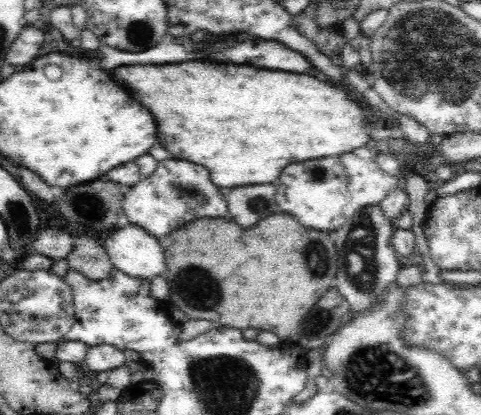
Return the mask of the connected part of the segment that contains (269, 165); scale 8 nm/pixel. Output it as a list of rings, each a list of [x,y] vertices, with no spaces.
[[[187,61],[187,63],[173,63],[173,65],[129,65],[129,67],[117,67],[113,69],[115,83],[123,85],[129,89],[129,93],[133,95],[135,101],[139,101],[143,107],[147,107],[155,121],[157,121],[157,139],[159,143],[175,157],[179,159],[187,159],[191,163],[203,165],[209,171],[211,182],[217,187],[237,187],[239,185],[259,185],[259,183],[271,184],[275,181],[275,177],[279,177],[279,169],[283,169],[289,163],[297,161],[313,160],[321,157],[339,156],[348,151],[353,151],[357,147],[365,146],[367,141],[371,139],[369,129],[365,128],[368,120],[375,119],[370,116],[369,110],[362,109],[359,105],[349,99],[347,89],[340,88],[330,82],[317,81],[309,74],[287,73],[270,69],[257,69],[247,67],[247,65],[227,65],[227,62],[217,63],[217,61]]]

